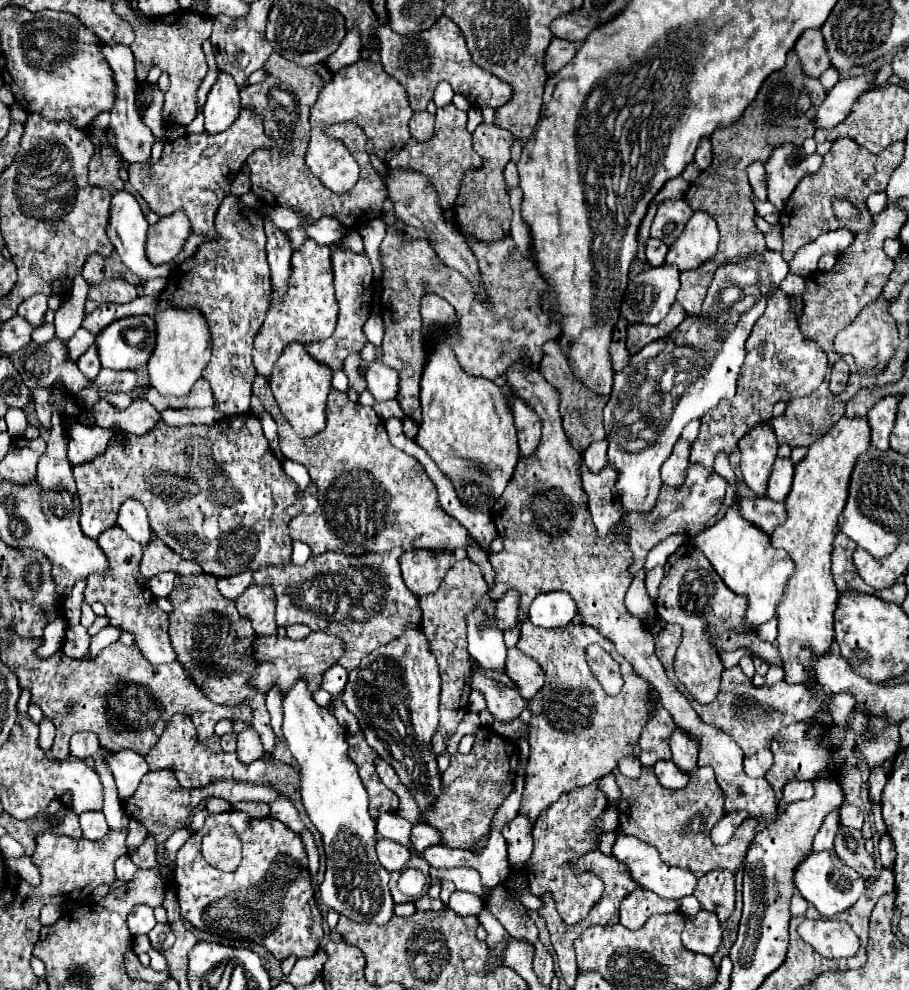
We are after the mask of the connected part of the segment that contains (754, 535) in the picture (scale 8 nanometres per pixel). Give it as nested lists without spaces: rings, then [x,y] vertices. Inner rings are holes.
[[[737,498],[735,504],[727,510],[725,518],[697,534],[693,538],[693,544],[707,556],[725,586],[729,586],[739,596],[747,596],[747,610],[743,620],[745,626],[757,628],[759,624],[775,618],[775,608],[783,596],[789,576],[795,570],[793,560],[785,550],[773,548],[765,532],[741,518],[737,512]]]

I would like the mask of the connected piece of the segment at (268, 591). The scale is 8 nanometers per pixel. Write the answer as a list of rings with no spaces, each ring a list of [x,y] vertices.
[[[251,584],[237,600],[235,608],[241,616],[249,618],[257,634],[273,636],[277,634],[275,624],[275,592],[269,586]]]

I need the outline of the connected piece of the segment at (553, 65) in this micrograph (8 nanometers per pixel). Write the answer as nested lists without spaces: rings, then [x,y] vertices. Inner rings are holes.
[[[553,38],[549,42],[549,48],[545,52],[545,72],[555,74],[557,70],[561,70],[567,62],[571,62],[577,54],[577,46],[573,42],[567,40],[559,40]]]

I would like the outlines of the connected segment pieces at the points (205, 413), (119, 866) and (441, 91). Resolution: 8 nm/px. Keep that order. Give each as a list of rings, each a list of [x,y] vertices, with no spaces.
[[[167,408],[167,410],[161,412],[161,422],[173,424],[173,426],[211,424],[211,422],[215,422],[219,418],[223,418],[223,416],[215,408],[183,408],[183,410]]]
[[[121,856],[115,862],[115,874],[117,874],[117,880],[121,880],[121,882],[129,882],[135,872],[137,872],[137,866],[131,862],[129,856]]]
[[[441,82],[437,88],[435,88],[435,96],[433,96],[433,102],[435,102],[435,106],[437,108],[441,108],[441,106],[445,106],[445,104],[449,104],[451,102],[451,98],[453,98],[453,88],[447,84],[447,82]]]

